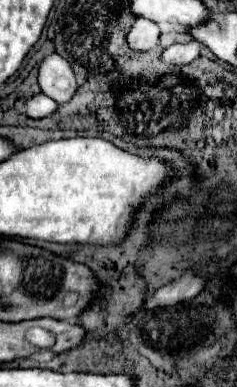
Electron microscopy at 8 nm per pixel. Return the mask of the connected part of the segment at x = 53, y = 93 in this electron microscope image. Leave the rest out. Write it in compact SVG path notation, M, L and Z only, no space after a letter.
M48 54L38 72L38 84L46 96L58 104L68 102L76 92L76 78L70 64L60 54Z

